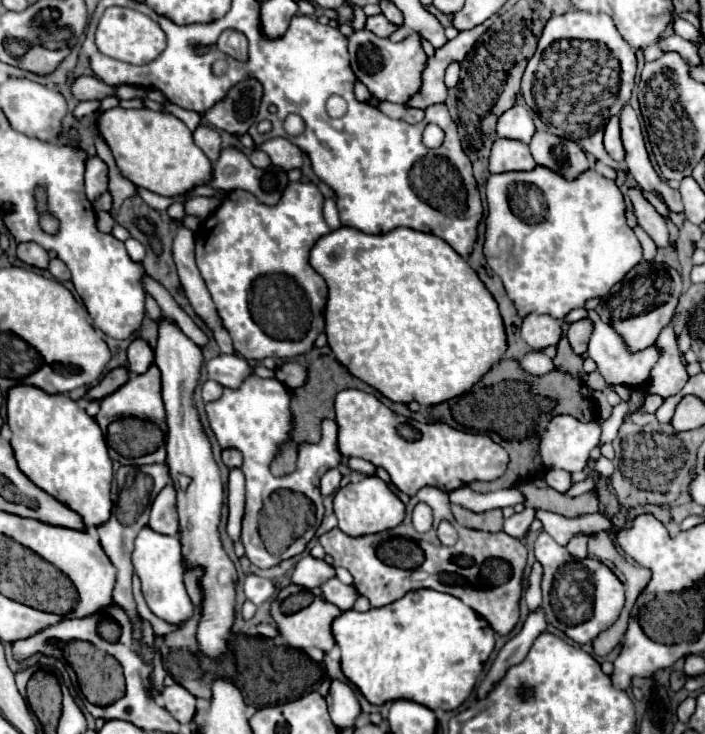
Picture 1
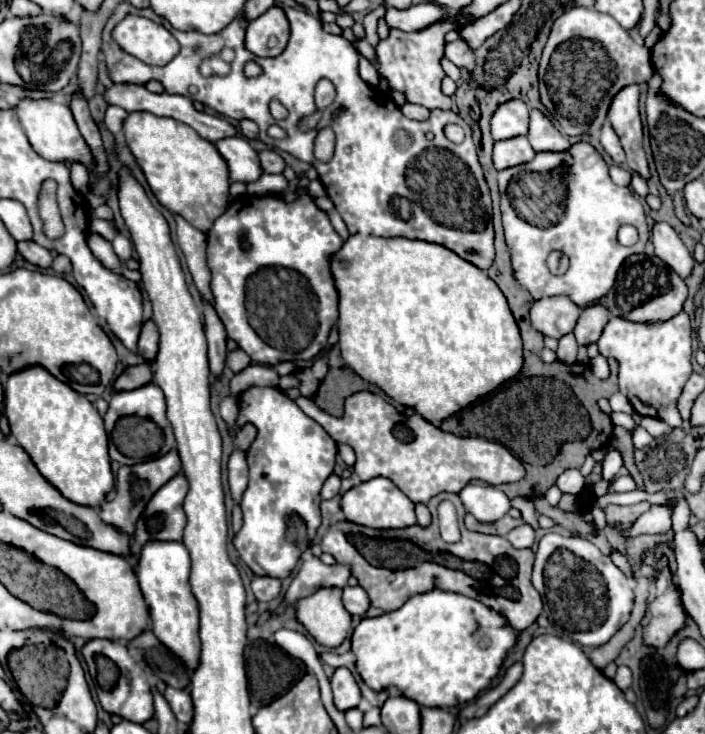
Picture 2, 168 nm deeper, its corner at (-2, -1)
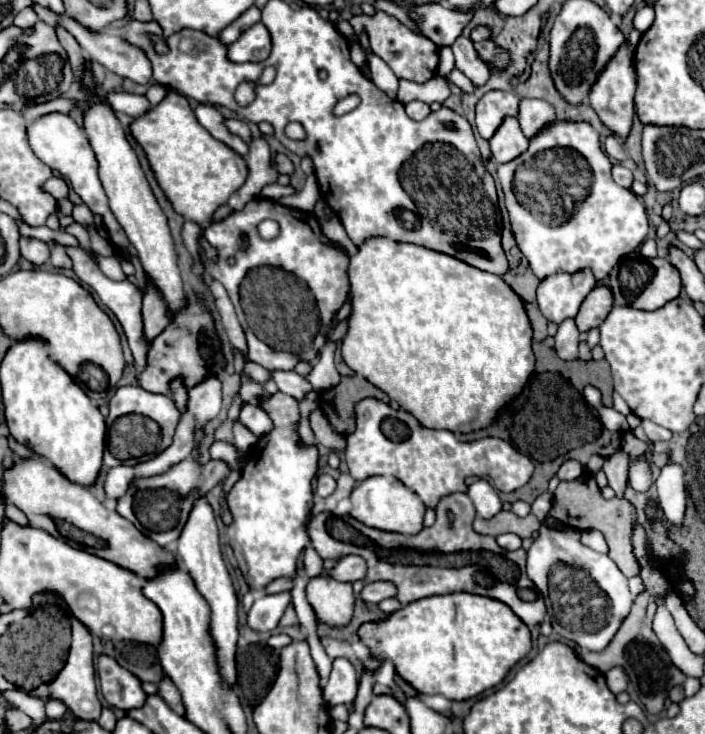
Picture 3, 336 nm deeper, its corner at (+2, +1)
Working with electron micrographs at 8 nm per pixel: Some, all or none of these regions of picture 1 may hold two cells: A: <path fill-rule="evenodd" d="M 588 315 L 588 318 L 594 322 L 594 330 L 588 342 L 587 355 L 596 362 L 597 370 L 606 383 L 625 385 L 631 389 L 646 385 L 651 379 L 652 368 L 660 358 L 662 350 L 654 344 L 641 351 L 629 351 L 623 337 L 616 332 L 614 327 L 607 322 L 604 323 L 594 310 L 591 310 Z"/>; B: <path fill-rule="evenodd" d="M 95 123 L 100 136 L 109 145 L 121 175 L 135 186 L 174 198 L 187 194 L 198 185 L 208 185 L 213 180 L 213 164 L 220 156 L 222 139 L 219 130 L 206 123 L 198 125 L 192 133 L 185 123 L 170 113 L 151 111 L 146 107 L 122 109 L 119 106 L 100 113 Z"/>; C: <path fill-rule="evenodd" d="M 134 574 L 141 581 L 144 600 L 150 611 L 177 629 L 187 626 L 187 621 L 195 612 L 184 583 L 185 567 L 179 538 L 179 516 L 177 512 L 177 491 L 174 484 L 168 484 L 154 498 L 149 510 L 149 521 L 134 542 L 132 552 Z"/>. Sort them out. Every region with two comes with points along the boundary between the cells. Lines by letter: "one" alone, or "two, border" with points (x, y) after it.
A: one
B: two, border (193, 133), (193, 142), (213, 162)
C: two, border (146, 526), (158, 533), (178, 536)

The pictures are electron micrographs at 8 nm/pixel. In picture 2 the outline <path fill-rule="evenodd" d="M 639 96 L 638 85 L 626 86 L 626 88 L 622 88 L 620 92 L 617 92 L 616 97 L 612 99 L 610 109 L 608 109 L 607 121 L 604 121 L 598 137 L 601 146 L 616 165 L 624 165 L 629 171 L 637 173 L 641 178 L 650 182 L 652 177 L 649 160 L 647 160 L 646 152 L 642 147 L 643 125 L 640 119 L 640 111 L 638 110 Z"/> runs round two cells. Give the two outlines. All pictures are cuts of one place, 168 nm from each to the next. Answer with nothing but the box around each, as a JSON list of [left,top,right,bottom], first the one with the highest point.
[[607,85,652,182],[598,121,625,165]]

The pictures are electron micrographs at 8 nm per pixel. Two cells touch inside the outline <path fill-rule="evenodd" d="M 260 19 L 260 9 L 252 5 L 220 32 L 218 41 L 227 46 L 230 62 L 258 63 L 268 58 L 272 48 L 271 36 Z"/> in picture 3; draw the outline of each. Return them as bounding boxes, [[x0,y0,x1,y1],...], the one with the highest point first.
[[218,5,260,47],[227,22,272,64]]

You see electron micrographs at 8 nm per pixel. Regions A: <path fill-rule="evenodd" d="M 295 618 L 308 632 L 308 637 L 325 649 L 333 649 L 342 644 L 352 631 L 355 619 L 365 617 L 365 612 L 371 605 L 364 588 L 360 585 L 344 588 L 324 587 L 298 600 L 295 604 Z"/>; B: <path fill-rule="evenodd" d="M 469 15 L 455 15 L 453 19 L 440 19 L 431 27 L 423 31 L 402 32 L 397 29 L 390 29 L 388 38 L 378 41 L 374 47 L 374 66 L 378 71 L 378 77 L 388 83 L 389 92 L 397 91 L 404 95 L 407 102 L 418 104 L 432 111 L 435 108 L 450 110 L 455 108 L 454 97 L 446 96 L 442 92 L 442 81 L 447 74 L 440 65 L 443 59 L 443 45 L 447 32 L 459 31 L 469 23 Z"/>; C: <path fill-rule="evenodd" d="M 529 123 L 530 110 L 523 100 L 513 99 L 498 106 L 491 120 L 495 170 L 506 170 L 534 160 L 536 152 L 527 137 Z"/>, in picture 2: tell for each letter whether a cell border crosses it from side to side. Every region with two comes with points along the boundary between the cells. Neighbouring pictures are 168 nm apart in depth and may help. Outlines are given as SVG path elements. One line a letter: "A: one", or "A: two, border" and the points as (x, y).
A: two, border (341, 588), (343, 607), (354, 619)
B: one
C: two, border (526, 136), (516, 135), (495, 141)

